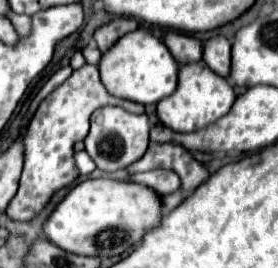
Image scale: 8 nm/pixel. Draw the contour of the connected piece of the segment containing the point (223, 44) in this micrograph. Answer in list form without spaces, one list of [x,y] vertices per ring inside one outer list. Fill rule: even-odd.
[[[225,36],[209,38],[203,46],[203,60],[215,74],[227,78],[231,72],[231,42]]]

